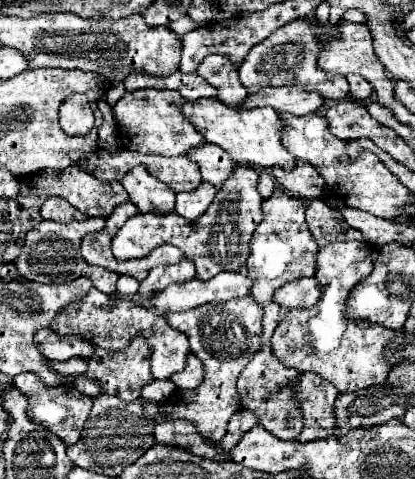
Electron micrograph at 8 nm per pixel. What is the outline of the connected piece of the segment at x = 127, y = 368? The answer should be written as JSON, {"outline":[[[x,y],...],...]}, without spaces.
{"outline":[[[136,336],[136,340],[132,340],[132,344],[128,344],[126,352],[110,354],[110,352],[96,348],[96,356],[92,356],[92,364],[88,364],[88,370],[84,372],[84,376],[88,376],[90,380],[98,380],[100,390],[104,394],[112,394],[122,400],[136,400],[140,396],[142,386],[146,386],[148,382],[154,380],[150,374],[150,368],[148,368],[148,344],[144,344],[144,340],[140,340],[140,336]]]}

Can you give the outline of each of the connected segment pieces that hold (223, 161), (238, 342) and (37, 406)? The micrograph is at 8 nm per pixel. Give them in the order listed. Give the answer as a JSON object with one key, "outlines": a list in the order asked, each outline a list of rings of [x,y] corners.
{"outlines":[[[[202,144],[192,148],[188,152],[188,158],[198,164],[202,182],[210,182],[216,188],[222,188],[228,174],[234,172],[232,158],[220,146],[214,146],[214,144]]],[[[252,296],[212,302],[186,312],[168,314],[166,320],[174,330],[180,330],[188,336],[192,354],[204,364],[204,380],[194,390],[176,390],[168,402],[164,402],[158,410],[158,416],[164,418],[182,418],[190,420],[198,434],[210,440],[222,440],[226,434],[226,426],[230,416],[240,408],[240,394],[236,390],[236,380],[252,356],[260,350],[262,336],[262,316],[264,308],[254,302]]],[[[25,372],[14,378],[14,386],[28,398],[28,418],[36,424],[48,428],[54,436],[58,436],[66,446],[76,444],[80,440],[84,422],[88,420],[92,398],[78,392],[74,386],[46,386],[40,376],[33,372]]]]}

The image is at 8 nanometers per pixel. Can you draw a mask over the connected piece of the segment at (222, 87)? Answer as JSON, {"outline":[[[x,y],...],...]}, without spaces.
{"outline":[[[224,54],[206,56],[198,70],[200,76],[218,90],[218,100],[230,108],[240,108],[246,100],[246,88],[238,80],[238,68]]]}

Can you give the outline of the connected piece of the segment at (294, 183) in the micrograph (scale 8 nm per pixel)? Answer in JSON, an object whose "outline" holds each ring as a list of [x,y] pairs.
{"outline":[[[296,158],[292,172],[286,172],[282,168],[272,168],[272,174],[284,190],[292,190],[296,196],[300,196],[304,200],[316,200],[316,198],[324,196],[324,190],[326,190],[324,178],[316,172],[316,168],[312,168],[312,164],[308,164],[304,160]]]}

